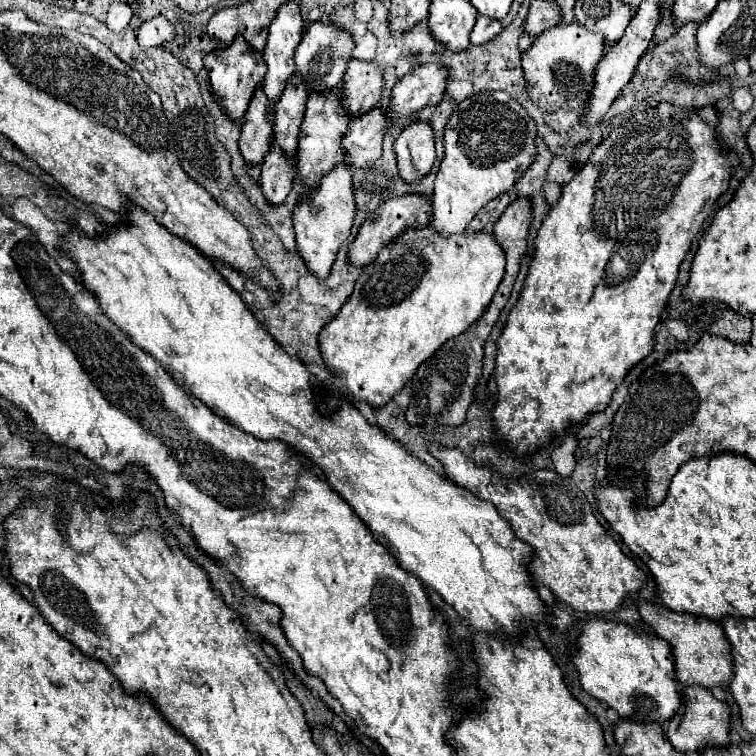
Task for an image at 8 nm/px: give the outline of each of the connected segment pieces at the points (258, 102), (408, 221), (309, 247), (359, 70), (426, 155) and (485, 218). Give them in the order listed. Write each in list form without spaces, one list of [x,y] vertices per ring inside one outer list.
[[[257,88],[245,112],[245,122],[239,140],[239,148],[247,164],[261,164],[265,154],[269,152],[271,132],[273,132],[271,116],[273,116],[273,106],[267,104],[267,96],[263,96],[263,92],[259,92]]]
[[[407,194],[407,196],[395,198],[395,200],[387,200],[359,228],[359,234],[357,234],[357,238],[353,240],[353,244],[349,248],[349,262],[353,266],[357,266],[357,268],[367,266],[367,264],[371,264],[375,260],[375,256],[379,254],[379,250],[389,240],[393,240],[395,236],[399,236],[403,230],[407,230],[409,226],[423,228],[429,222],[431,222],[431,202],[427,202],[423,196],[419,196],[419,194]]]
[[[343,162],[335,166],[327,176],[323,176],[319,188],[311,192],[311,196],[301,194],[299,202],[295,204],[293,226],[297,234],[297,250],[305,260],[309,272],[319,280],[325,280],[329,276],[339,246],[349,236],[349,230],[355,220],[355,194],[353,194],[351,178],[353,178],[351,166]]]
[[[353,58],[349,62],[345,78],[343,78],[345,108],[351,114],[361,116],[363,112],[371,110],[381,100],[383,86],[385,86],[383,72],[377,64]]]
[[[415,120],[395,140],[399,174],[405,182],[421,180],[435,164],[433,128],[429,122]]]
[[[499,194],[495,200],[491,200],[489,204],[485,204],[481,210],[479,210],[479,220],[483,222],[483,230],[485,232],[491,232],[493,230],[493,226],[495,226],[495,222],[501,218],[501,214],[505,212],[505,208],[509,206],[509,202],[511,202],[511,196],[509,194]]]

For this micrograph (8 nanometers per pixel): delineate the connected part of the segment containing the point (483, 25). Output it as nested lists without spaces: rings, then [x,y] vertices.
[[[477,16],[477,22],[475,22],[473,32],[471,32],[471,42],[473,44],[485,44],[485,42],[493,40],[501,30],[503,30],[503,26],[499,24],[499,20]]]

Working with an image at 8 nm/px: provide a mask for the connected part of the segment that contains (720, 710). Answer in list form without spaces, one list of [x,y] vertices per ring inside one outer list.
[[[685,686],[681,692],[681,706],[677,708],[675,716],[667,722],[667,740],[679,752],[699,752],[705,748],[703,744],[711,746],[727,746],[729,744],[729,706],[717,700],[707,688],[703,686]]]

